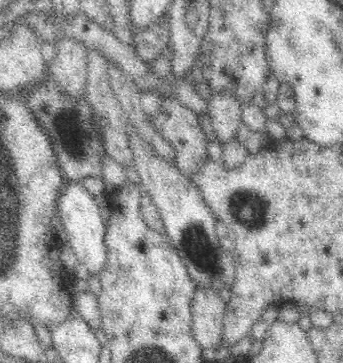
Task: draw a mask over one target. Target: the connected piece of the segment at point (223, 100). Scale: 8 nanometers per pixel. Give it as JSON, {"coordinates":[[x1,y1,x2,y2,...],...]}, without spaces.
{"coordinates":[[212,96,207,104,216,141,222,147,227,146,235,140,239,125,244,122,242,108,231,96]]}

